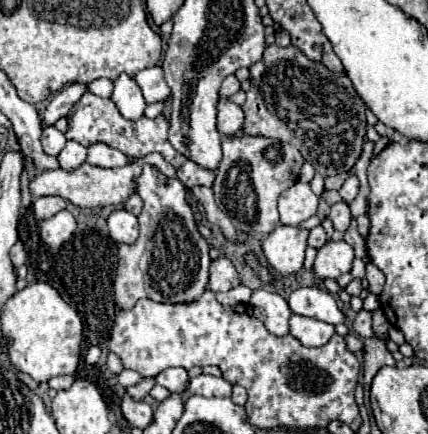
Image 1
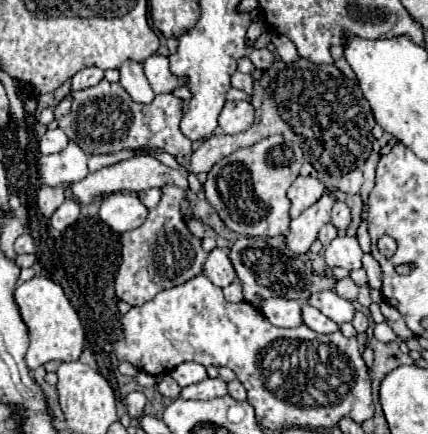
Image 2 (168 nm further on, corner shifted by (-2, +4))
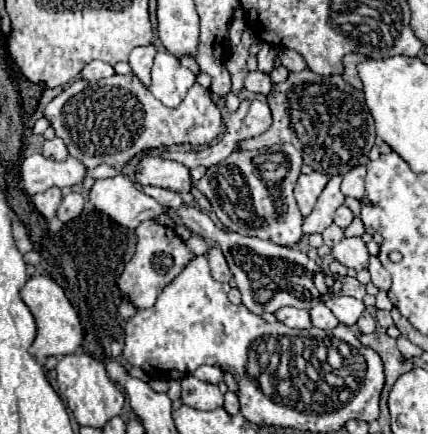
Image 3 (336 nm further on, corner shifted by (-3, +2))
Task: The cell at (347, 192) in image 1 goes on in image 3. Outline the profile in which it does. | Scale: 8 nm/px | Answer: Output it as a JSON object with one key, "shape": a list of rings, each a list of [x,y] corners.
{"shape":[[[355,166],[351,168],[345,176],[343,176],[343,184],[341,184],[341,192],[345,196],[353,196],[353,198],[361,198],[365,192],[365,166]]]}

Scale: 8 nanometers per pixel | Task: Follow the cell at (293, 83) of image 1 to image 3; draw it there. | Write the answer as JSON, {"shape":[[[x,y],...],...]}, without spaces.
{"shape":[[[311,70],[291,72],[285,82],[275,84],[267,102],[273,110],[273,126],[261,136],[241,142],[239,148],[259,150],[291,142],[303,154],[305,164],[327,176],[343,176],[349,168],[369,162],[369,150],[375,144],[373,116],[363,92],[355,90],[341,76],[325,78]]]}

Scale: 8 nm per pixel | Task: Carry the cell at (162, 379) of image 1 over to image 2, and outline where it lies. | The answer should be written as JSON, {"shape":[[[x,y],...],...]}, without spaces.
{"shape":[[[182,362],[180,366],[176,366],[174,370],[170,370],[170,378],[174,378],[178,382],[178,386],[190,386],[196,384],[200,380],[206,378],[206,370],[202,364],[196,362]]]}

